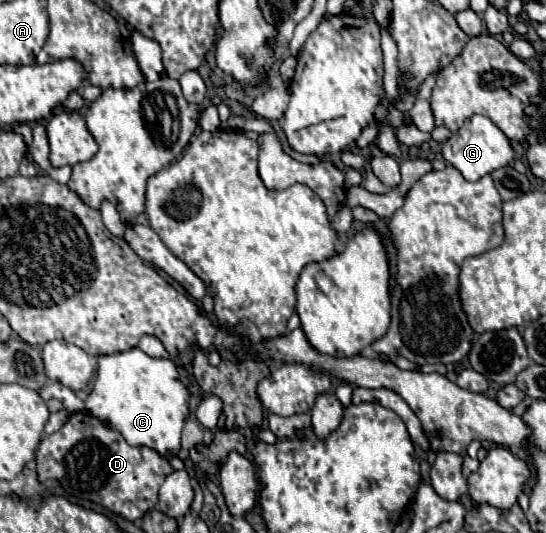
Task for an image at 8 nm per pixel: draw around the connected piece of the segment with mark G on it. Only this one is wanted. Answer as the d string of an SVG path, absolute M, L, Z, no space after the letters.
M472 115L458 133L454 133L444 145L442 145L442 155L444 159L454 165L466 181L478 181L480 177L512 163L514 159L514 149L508 141L508 137L484 115Z

